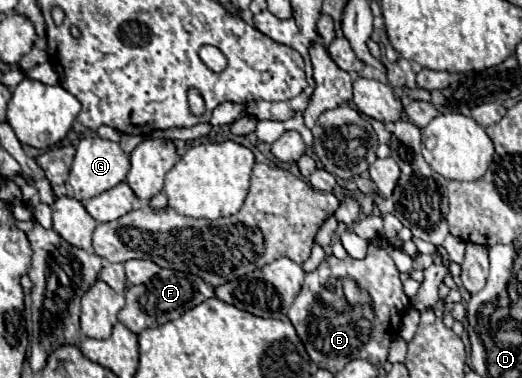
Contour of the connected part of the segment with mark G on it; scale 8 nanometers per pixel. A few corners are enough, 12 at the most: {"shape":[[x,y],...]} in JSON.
{"shape":[[100,137],[80,139],[68,185],[78,201],[112,189],[130,155]]}

